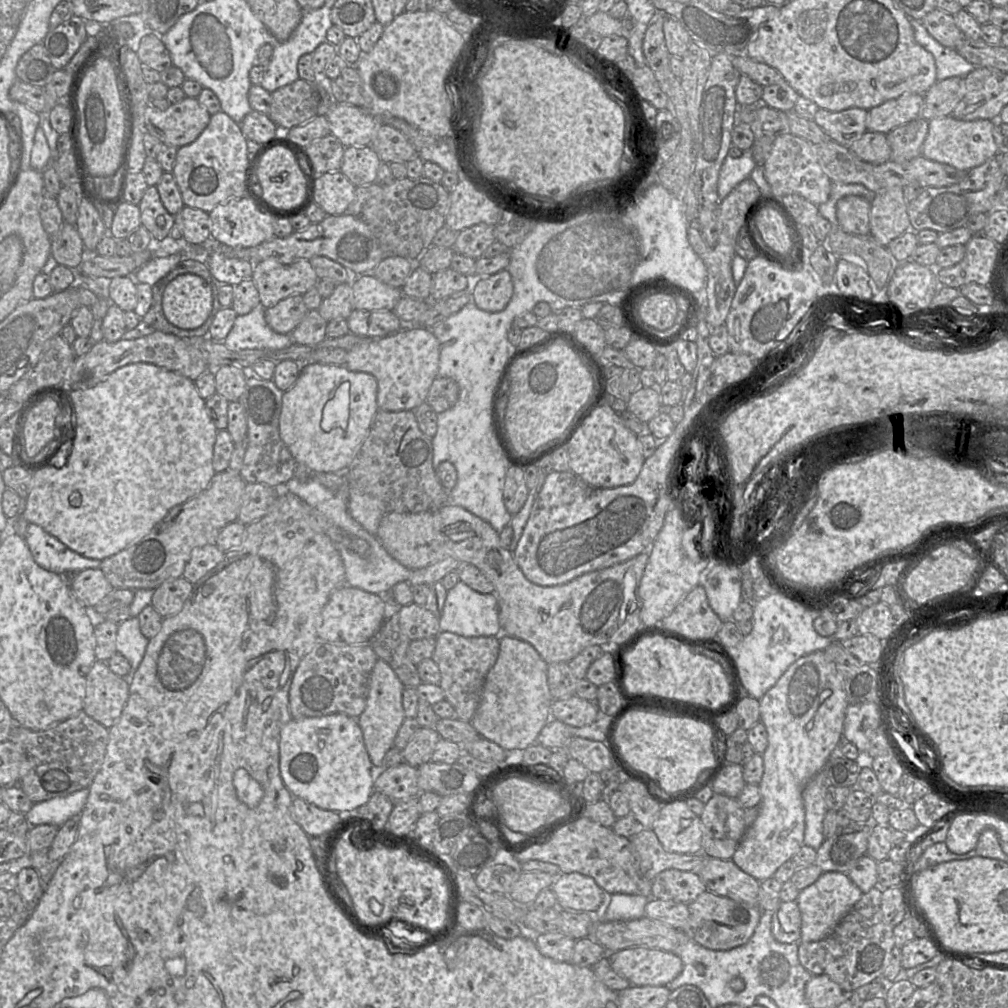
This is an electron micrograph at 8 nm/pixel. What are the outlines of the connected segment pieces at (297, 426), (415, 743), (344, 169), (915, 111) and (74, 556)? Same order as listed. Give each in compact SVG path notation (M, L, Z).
M306 362L295 384L283 393L279 419L279 434L298 464L304 464L313 472L345 473L357 451L365 441L377 405L378 384L367 372L352 371L345 365Z
M421 727L408 741L403 750L403 760L418 768L431 761L437 742L441 739L434 728Z
M349 146L345 147L340 171L359 187L375 182L381 163L371 146Z
M903 94L872 108L867 114L867 130L888 134L921 116L924 94Z
M29 523L25 542L34 561L43 569L56 573L74 575L89 568L100 567L101 561L84 557L69 549L42 527Z

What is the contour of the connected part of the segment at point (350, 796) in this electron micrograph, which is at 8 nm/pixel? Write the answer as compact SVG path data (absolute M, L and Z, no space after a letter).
M342 713L291 719L280 732L279 769L284 785L293 797L337 813L347 813L368 802L377 772L366 750L357 718Z

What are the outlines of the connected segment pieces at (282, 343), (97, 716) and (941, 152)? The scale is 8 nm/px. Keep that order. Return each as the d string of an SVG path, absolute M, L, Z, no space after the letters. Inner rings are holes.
M255 307L245 315L237 315L234 325L223 343L232 351L282 350L294 341L288 334L275 332L265 320L265 308Z
M96 660L86 675L83 711L107 729L119 719L129 696L129 678L116 675L104 661Z
M953 116L934 118L929 121L929 131L921 155L959 170L970 171L998 154L994 127L995 121L988 119L963 121Z

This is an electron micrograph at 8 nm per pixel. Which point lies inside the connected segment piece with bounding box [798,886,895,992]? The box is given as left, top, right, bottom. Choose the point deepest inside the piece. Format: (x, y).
(858, 950)

